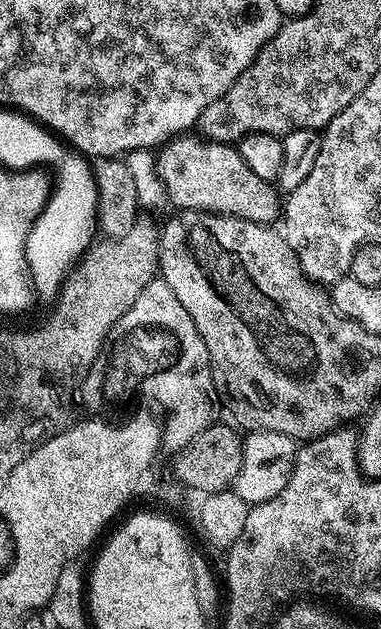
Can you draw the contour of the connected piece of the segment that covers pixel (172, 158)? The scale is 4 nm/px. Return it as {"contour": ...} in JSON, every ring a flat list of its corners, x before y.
{"contour":[[192,133,173,136,159,146,155,154,156,171,165,187,167,200,179,210,212,211,218,214,239,216,260,223,270,223,280,213,280,195,271,183,252,172,244,163,237,148,227,143,217,143]]}

